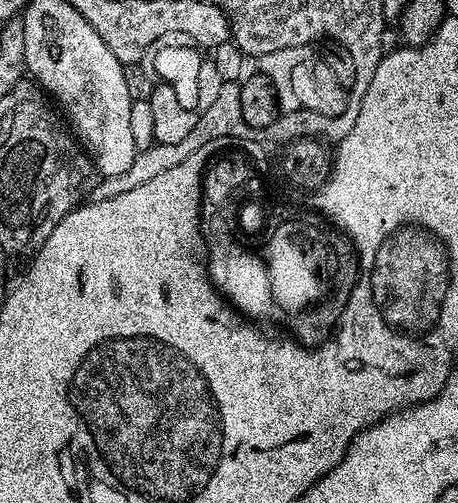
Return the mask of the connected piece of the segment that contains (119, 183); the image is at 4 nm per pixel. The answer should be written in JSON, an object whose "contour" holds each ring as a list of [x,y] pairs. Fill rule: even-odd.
{"contour":[[[222,82],[219,97],[211,104],[211,108],[200,111],[195,128],[180,144],[154,144],[146,150],[138,150],[135,160],[131,160],[131,168],[127,172],[119,172],[119,176],[102,177],[91,195],[92,201],[102,202],[111,196],[119,196],[122,192],[131,192],[131,188],[139,188],[139,184],[147,184],[147,180],[155,180],[163,172],[175,168],[175,164],[183,164],[191,152],[203,148],[211,140],[220,138],[251,138],[255,131],[243,120],[243,111],[239,109],[240,85],[236,82]]]}

